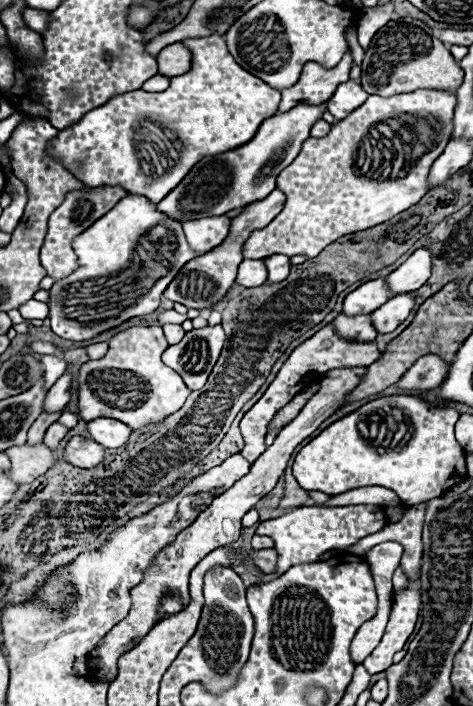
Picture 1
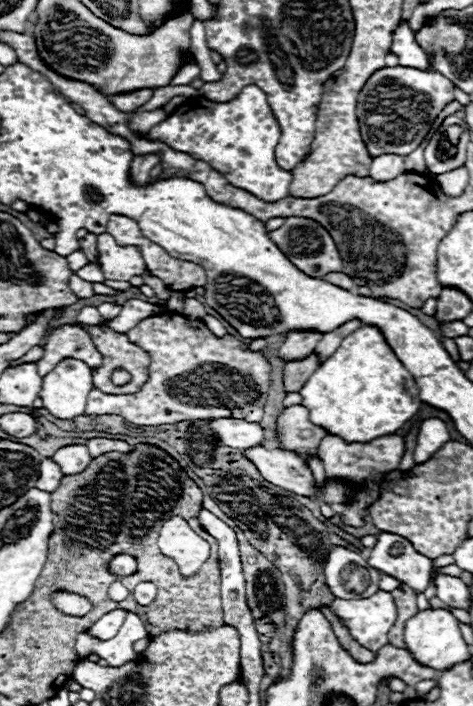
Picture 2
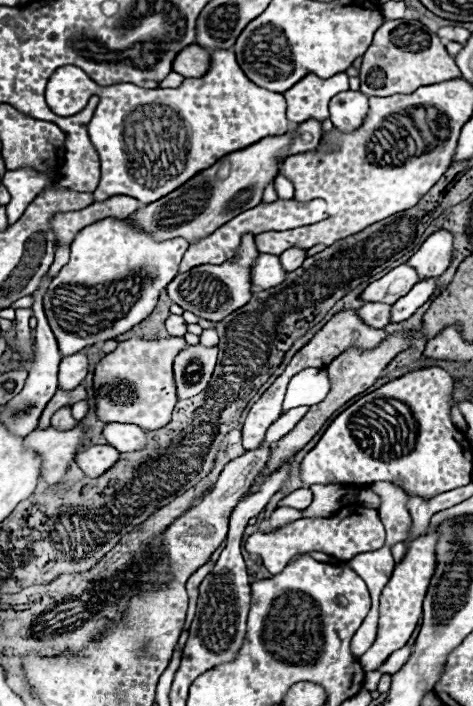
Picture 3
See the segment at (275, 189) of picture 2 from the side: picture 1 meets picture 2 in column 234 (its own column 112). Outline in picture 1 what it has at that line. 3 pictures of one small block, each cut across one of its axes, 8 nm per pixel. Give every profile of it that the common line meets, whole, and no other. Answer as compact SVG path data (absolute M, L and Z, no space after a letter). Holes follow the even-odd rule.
M222 36L184 40L184 46L192 50L192 68L182 76L170 78L168 90L164 92L132 90L110 98L106 104L90 110L78 124L70 126L68 130L60 130L58 136L50 142L48 152L62 160L62 164L70 172L80 172L78 178L90 188L122 186L124 190L128 190L128 194L138 194L148 198L152 204L158 204L172 188L176 188L176 184L180 184L180 180L190 172L192 164L200 162L204 156L216 156L220 152L228 152L232 148L246 144L248 140L252 140L252 136L256 136L260 124L266 118L278 114L280 92L268 88L268 84L264 84L260 78L252 76L240 64L236 64ZM144 122L168 128L176 136L174 144L168 144L166 138L160 140L156 132L142 132Z

